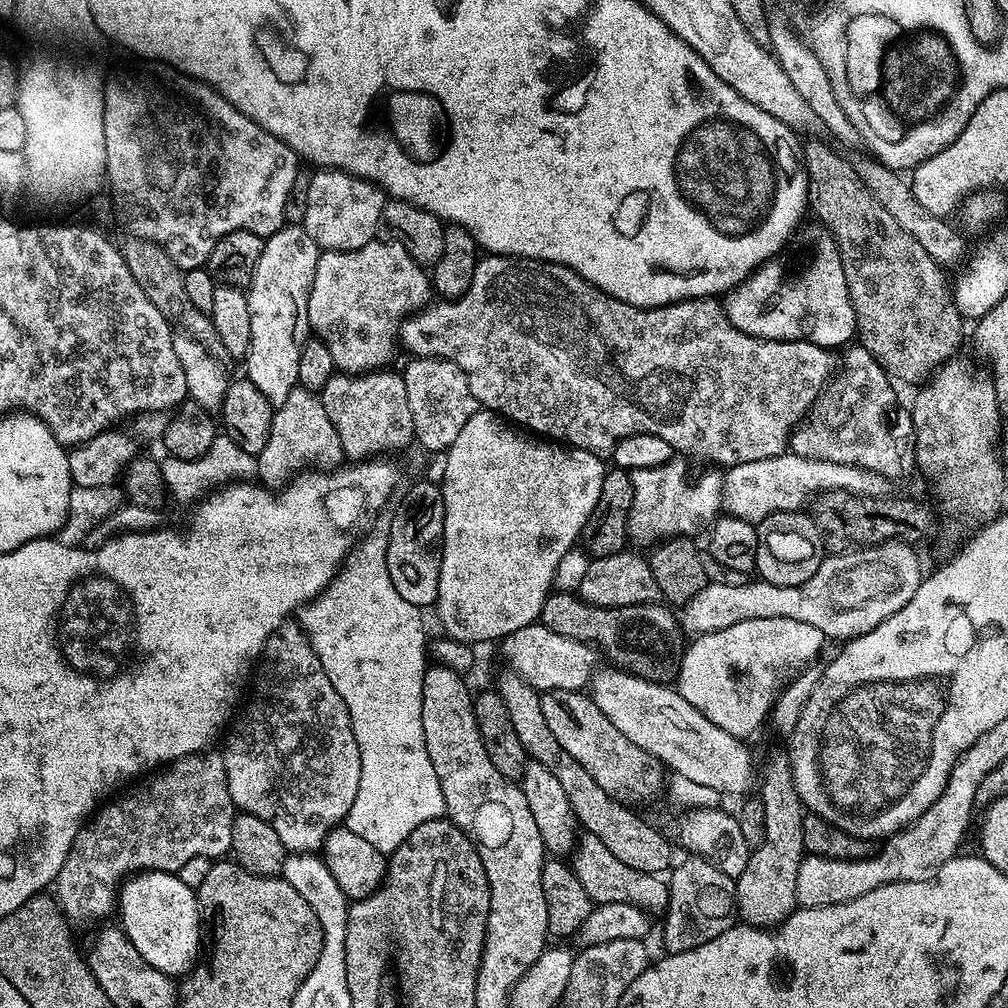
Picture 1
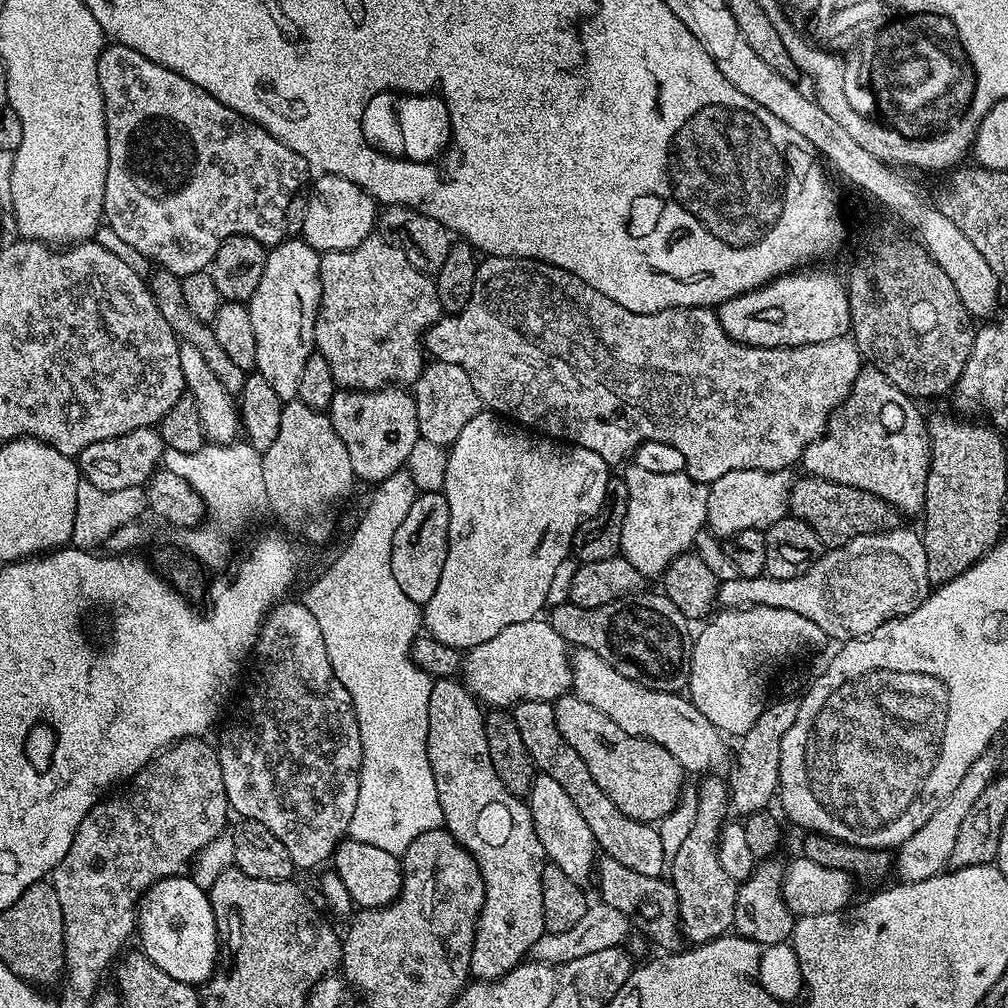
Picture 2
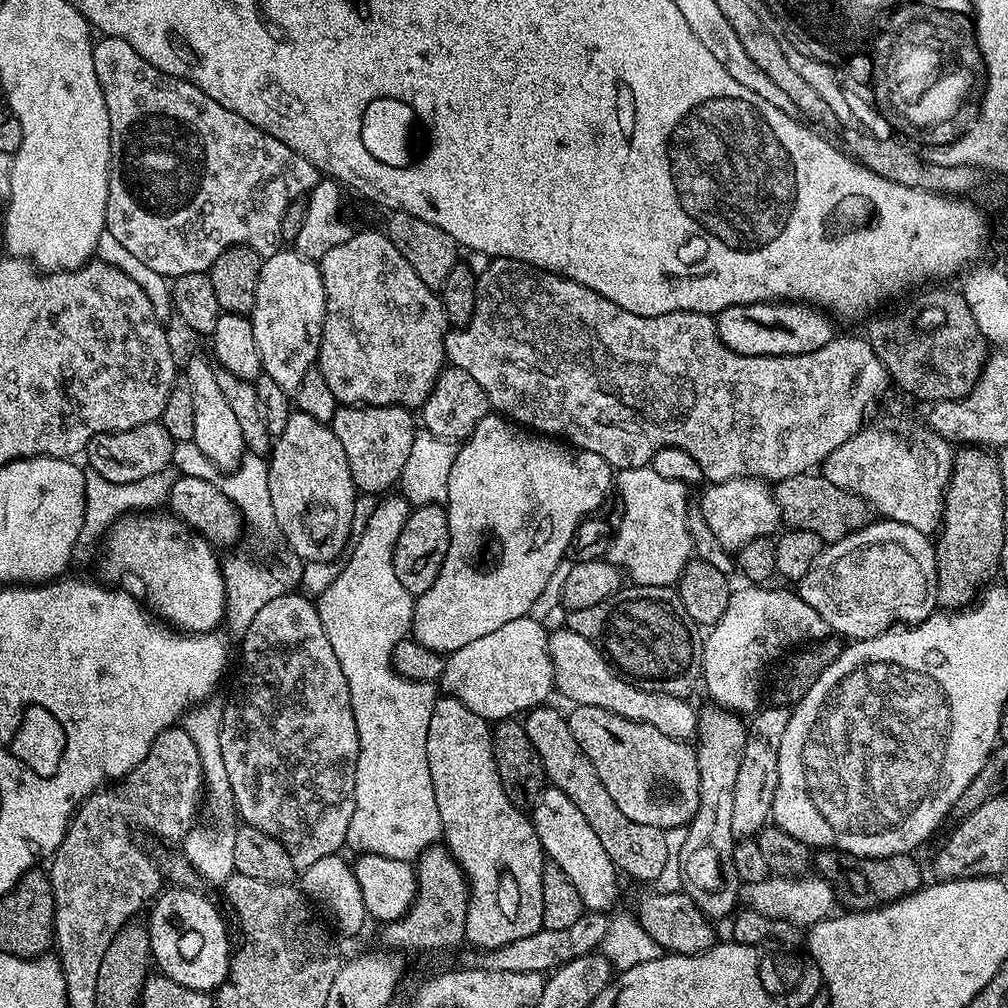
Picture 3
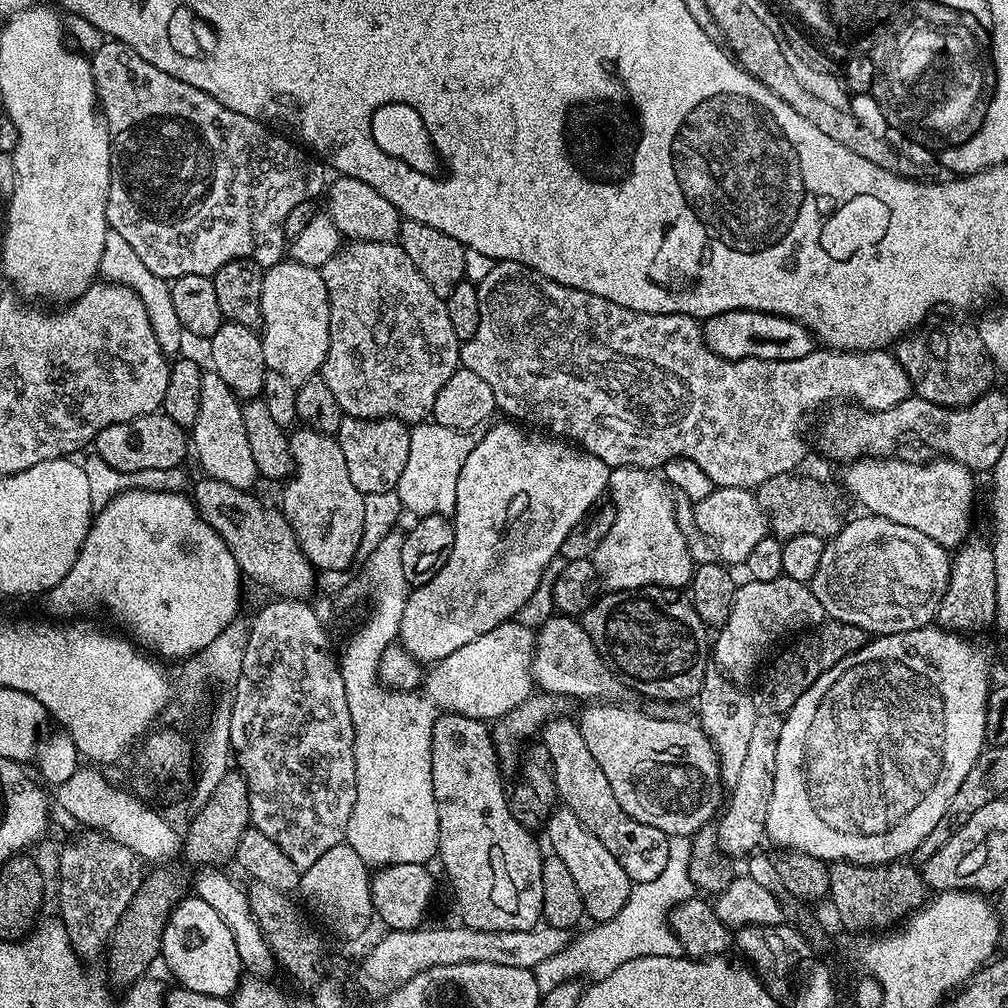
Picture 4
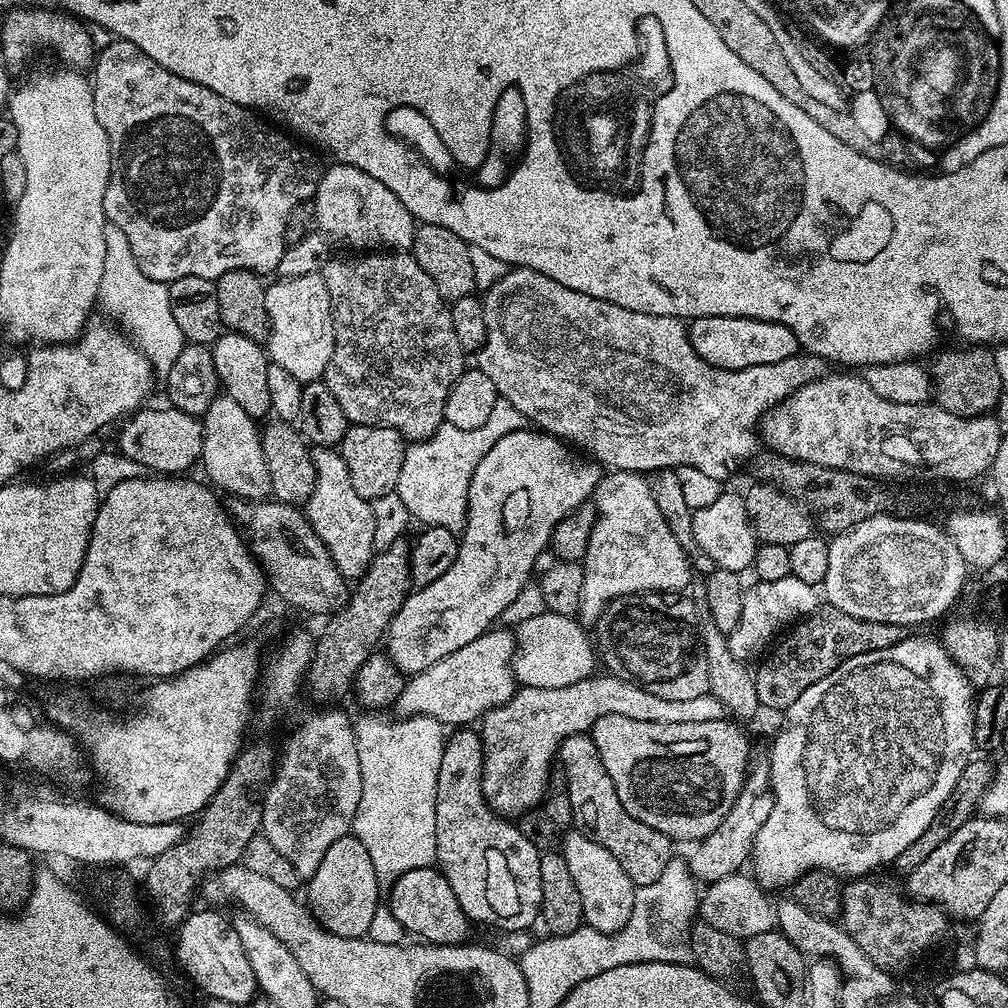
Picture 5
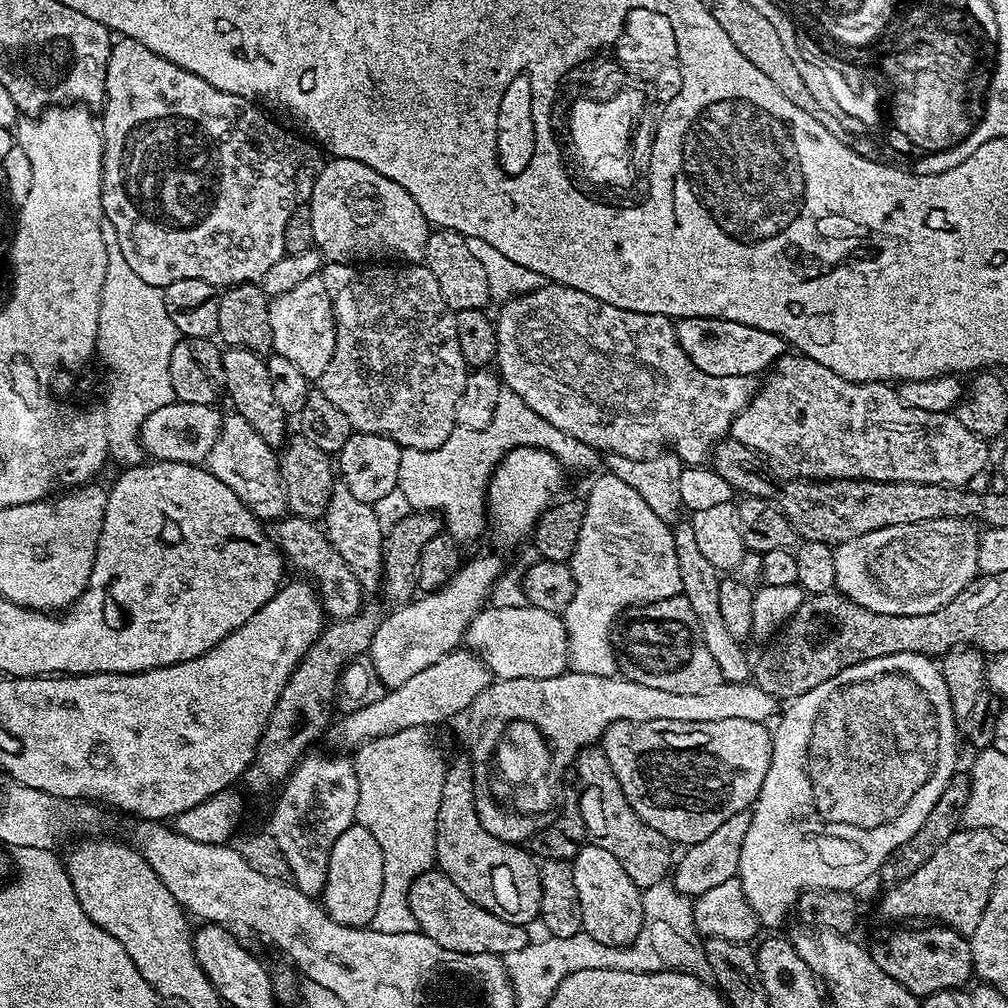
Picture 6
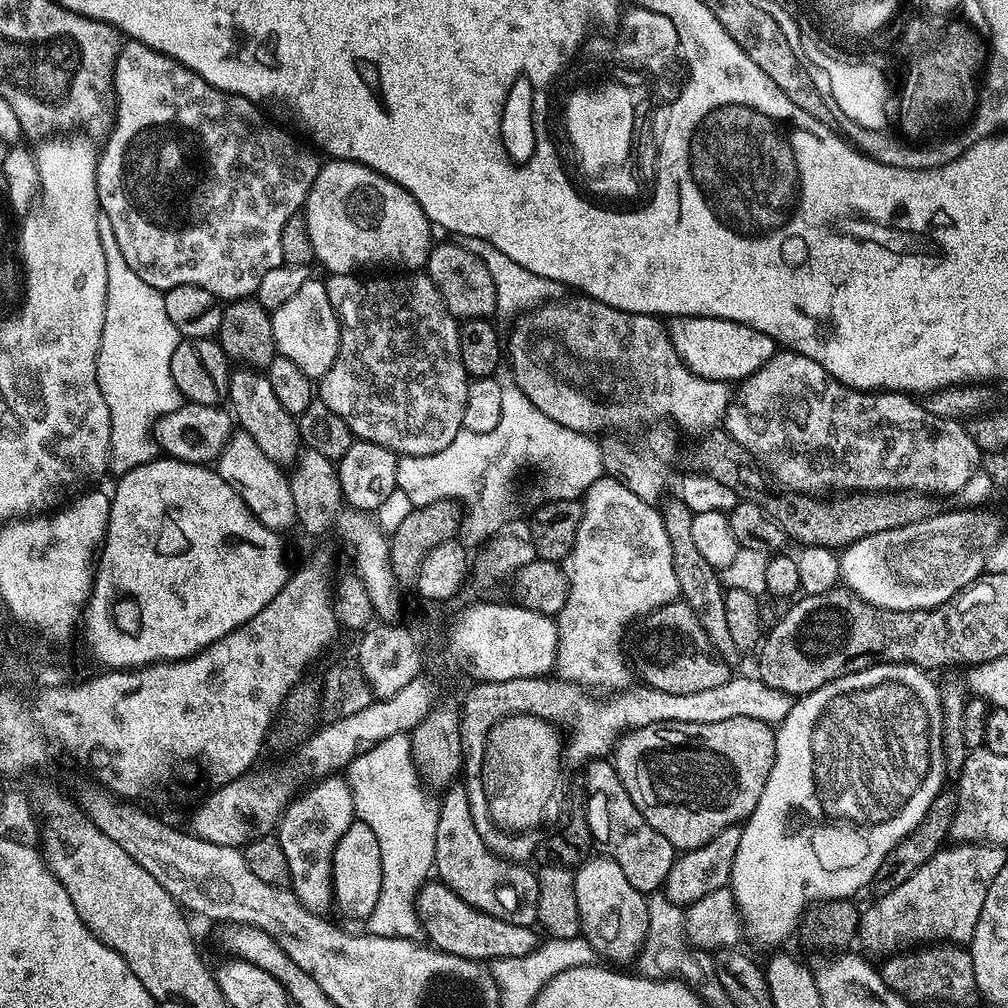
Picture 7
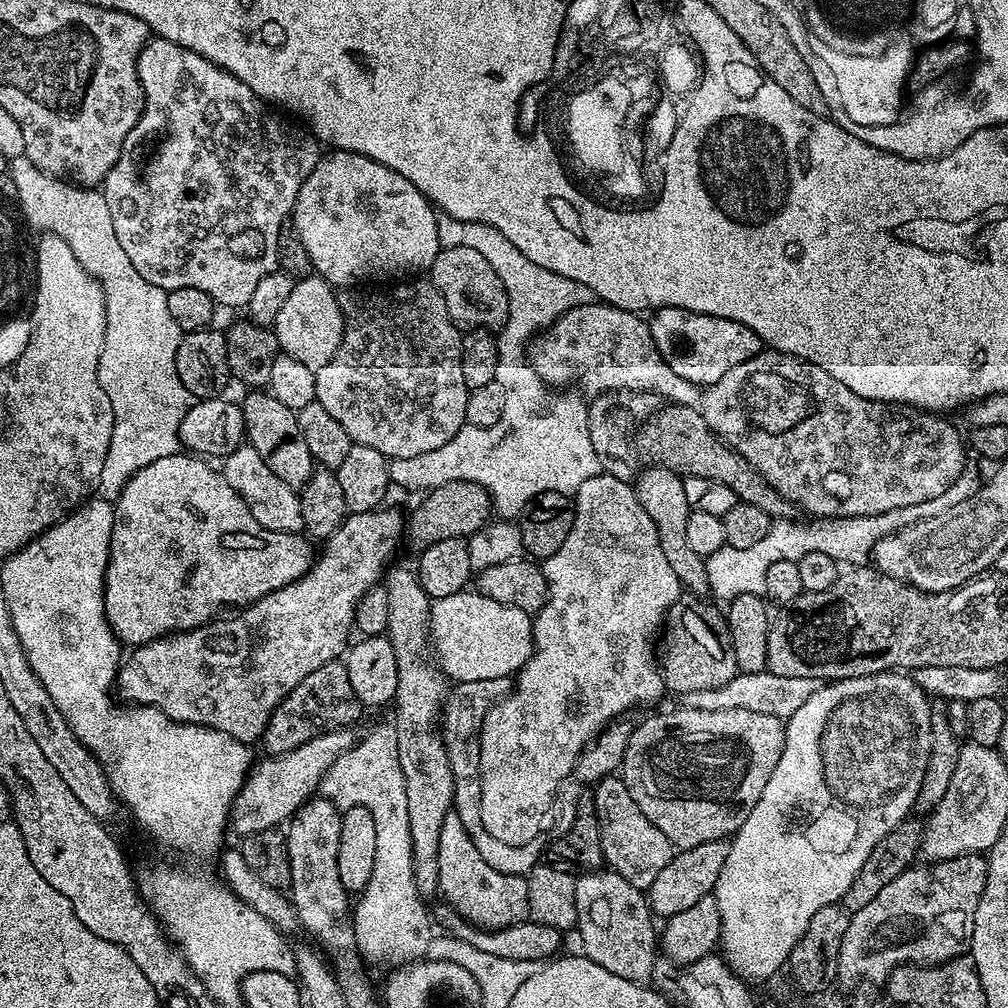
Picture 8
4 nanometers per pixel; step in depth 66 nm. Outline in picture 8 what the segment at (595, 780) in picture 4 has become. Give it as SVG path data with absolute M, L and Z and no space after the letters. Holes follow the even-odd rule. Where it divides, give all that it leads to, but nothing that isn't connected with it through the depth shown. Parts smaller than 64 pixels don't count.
M613 774L599 780L594 786L594 803L596 817L602 838L604 863L611 871L617 872L630 886L646 890L662 874L665 866L670 866L674 855L674 846L642 810L638 810L638 802L630 798L630 790L619 775Z

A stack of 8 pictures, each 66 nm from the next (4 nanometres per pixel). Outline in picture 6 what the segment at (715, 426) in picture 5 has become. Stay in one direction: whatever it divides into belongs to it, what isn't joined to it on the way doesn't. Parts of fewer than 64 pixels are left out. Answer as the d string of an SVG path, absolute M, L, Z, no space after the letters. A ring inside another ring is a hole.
M551 282L545 283L543 288L534 290L527 296L514 296L511 300L503 301L499 308L500 317L497 315L494 320L498 338L494 368L501 381L510 390L514 390L514 394L518 394L518 398L522 398L522 402L526 402L526 406L530 406L530 410L538 414L538 418L546 418L550 426L558 426L558 430L570 434L570 438L578 438L580 442L586 442L586 446L596 449L600 454L612 453L643 460L649 455L648 448L665 444L663 447L675 453L677 459L683 461L685 465L703 465L709 459L712 447L731 433L734 418L750 403L758 388L757 381L750 376L715 376L706 374L706 370L698 370L698 366L694 366L690 358L686 358L686 352L678 342L675 323L662 314L642 314L634 310L622 310L618 306L610 306L610 302L590 298L590 294L582 294L582 290L566 288L563 284Z

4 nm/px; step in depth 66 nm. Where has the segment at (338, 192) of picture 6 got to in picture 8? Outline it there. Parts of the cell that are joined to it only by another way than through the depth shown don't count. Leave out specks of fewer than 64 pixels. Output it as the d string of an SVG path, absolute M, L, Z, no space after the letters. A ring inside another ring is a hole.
M339 150L333 151L331 154L333 156L325 155L321 158L314 166L314 170L302 182L302 186L296 195L296 204L292 208L290 217L290 221L296 230L297 238L301 240L306 248L311 271L340 290L352 290L357 286L367 285L364 284L367 280L388 280L384 282L396 282L401 278L411 277L408 276L411 272L427 273L431 269L434 258L441 250L440 239L438 238L438 226L436 225L438 212L432 201L419 192L414 186L414 182L402 178L402 174L390 170L385 164L371 160L369 156L363 156L357 152L342 152Z

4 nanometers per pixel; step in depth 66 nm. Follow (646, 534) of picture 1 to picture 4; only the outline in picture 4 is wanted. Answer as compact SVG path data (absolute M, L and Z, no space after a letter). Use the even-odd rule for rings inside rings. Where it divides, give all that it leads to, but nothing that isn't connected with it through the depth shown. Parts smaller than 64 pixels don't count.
M614 468L608 473L610 503L616 507L614 524L602 542L598 542L590 559L596 567L599 583L610 592L635 593L637 588L671 588L679 590L692 579L694 561L687 550L686 541L675 521L674 492L663 475L651 468Z

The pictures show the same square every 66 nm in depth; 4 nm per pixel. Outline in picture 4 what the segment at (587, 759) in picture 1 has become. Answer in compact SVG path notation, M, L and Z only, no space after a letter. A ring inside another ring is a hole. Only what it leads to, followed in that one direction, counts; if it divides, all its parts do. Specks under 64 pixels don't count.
M620 702L589 703L588 709L578 716L578 723L590 754L594 754L598 766L602 766L602 774L606 774L606 779L610 781L610 790L614 790L618 806L622 806L630 818L646 826L654 826L669 837L692 836L699 828L713 823L722 808L722 781L720 757L712 737L705 734L699 723L687 724L681 718L665 718L657 714L647 716L636 708L616 703Z

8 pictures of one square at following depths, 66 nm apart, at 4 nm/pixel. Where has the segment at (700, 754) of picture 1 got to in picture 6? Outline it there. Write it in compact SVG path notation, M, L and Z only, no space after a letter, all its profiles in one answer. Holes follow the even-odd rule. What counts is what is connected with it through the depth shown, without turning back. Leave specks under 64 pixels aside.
M485 606L468 624L466 644L483 660L496 680L554 678L561 676L569 667L564 621L550 610L531 606L518 609Z

